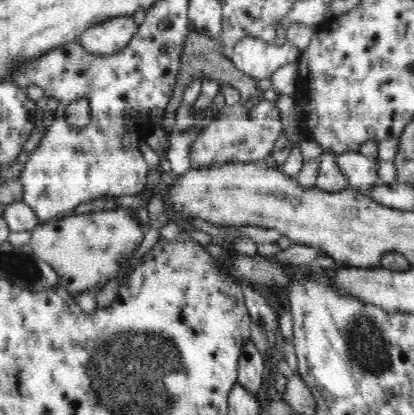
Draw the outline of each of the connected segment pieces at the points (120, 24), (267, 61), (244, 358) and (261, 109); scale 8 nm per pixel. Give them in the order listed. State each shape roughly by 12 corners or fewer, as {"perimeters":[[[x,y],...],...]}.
{"perimeters":[[[133,15],[88,27],[78,41],[89,53],[116,54],[138,26]],[[244,35],[229,55],[256,80],[298,60],[290,41]],[[254,341],[244,342],[237,381],[258,396],[264,355]],[[265,97],[225,105],[192,144],[194,169],[265,162],[284,134]]]}

